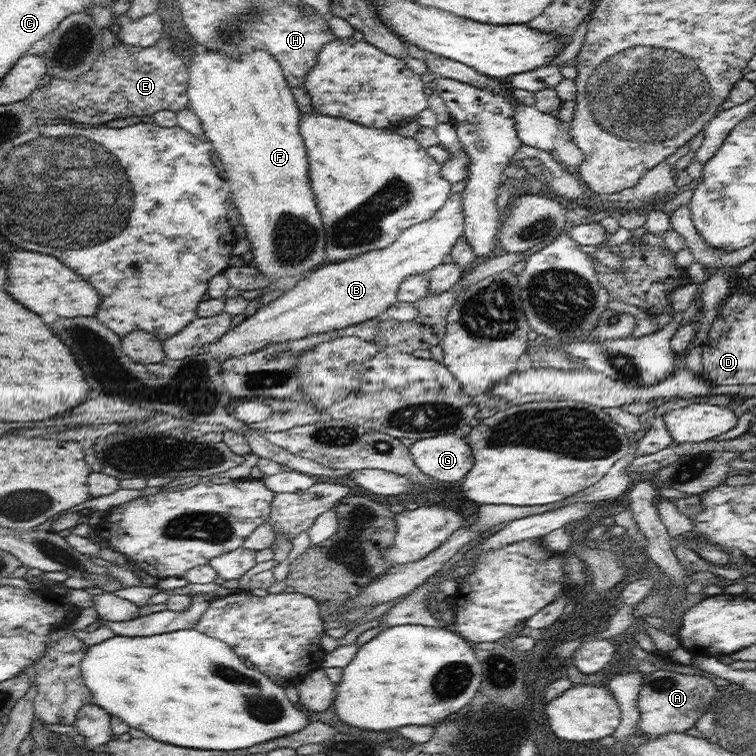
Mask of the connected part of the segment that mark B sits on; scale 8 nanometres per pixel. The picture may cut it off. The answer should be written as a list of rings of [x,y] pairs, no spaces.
[[[463,192],[450,194],[432,218],[407,228],[390,246],[337,263],[326,261],[282,296],[261,306],[237,326],[230,327],[228,332],[216,342],[207,344],[198,354],[218,360],[240,357],[273,342],[298,340],[384,316],[384,312],[397,300],[404,277],[430,274],[463,235],[465,216],[462,195]]]

